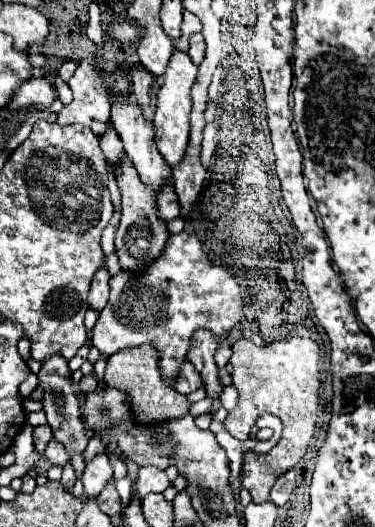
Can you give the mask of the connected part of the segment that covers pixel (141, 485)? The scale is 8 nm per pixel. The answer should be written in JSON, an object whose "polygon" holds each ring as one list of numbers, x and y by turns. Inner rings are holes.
{"polygon":[[139,468,139,476,135,480,135,490,139,494,139,498,151,494,151,492,163,492,167,486,171,486,171,480,167,478,167,474,163,470,157,468]]}

